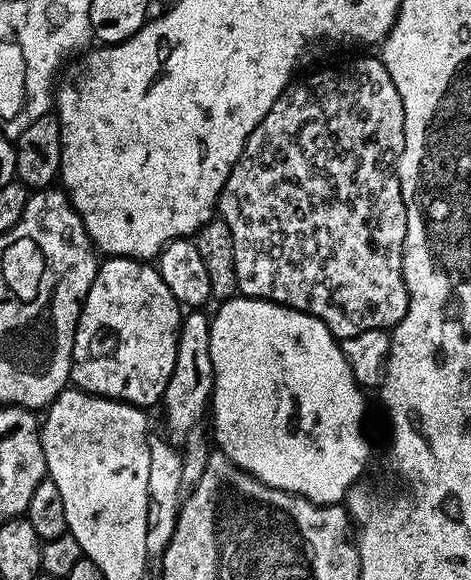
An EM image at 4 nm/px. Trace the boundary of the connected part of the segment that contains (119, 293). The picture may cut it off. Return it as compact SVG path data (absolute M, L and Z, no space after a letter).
M109 257L98 266L97 276L85 298L77 332L73 338L73 364L69 370L72 386L89 395L117 399L132 407L150 409L165 398L167 381L175 369L175 353L179 345L179 329L183 308L167 289L163 277L152 262L139 259Z

